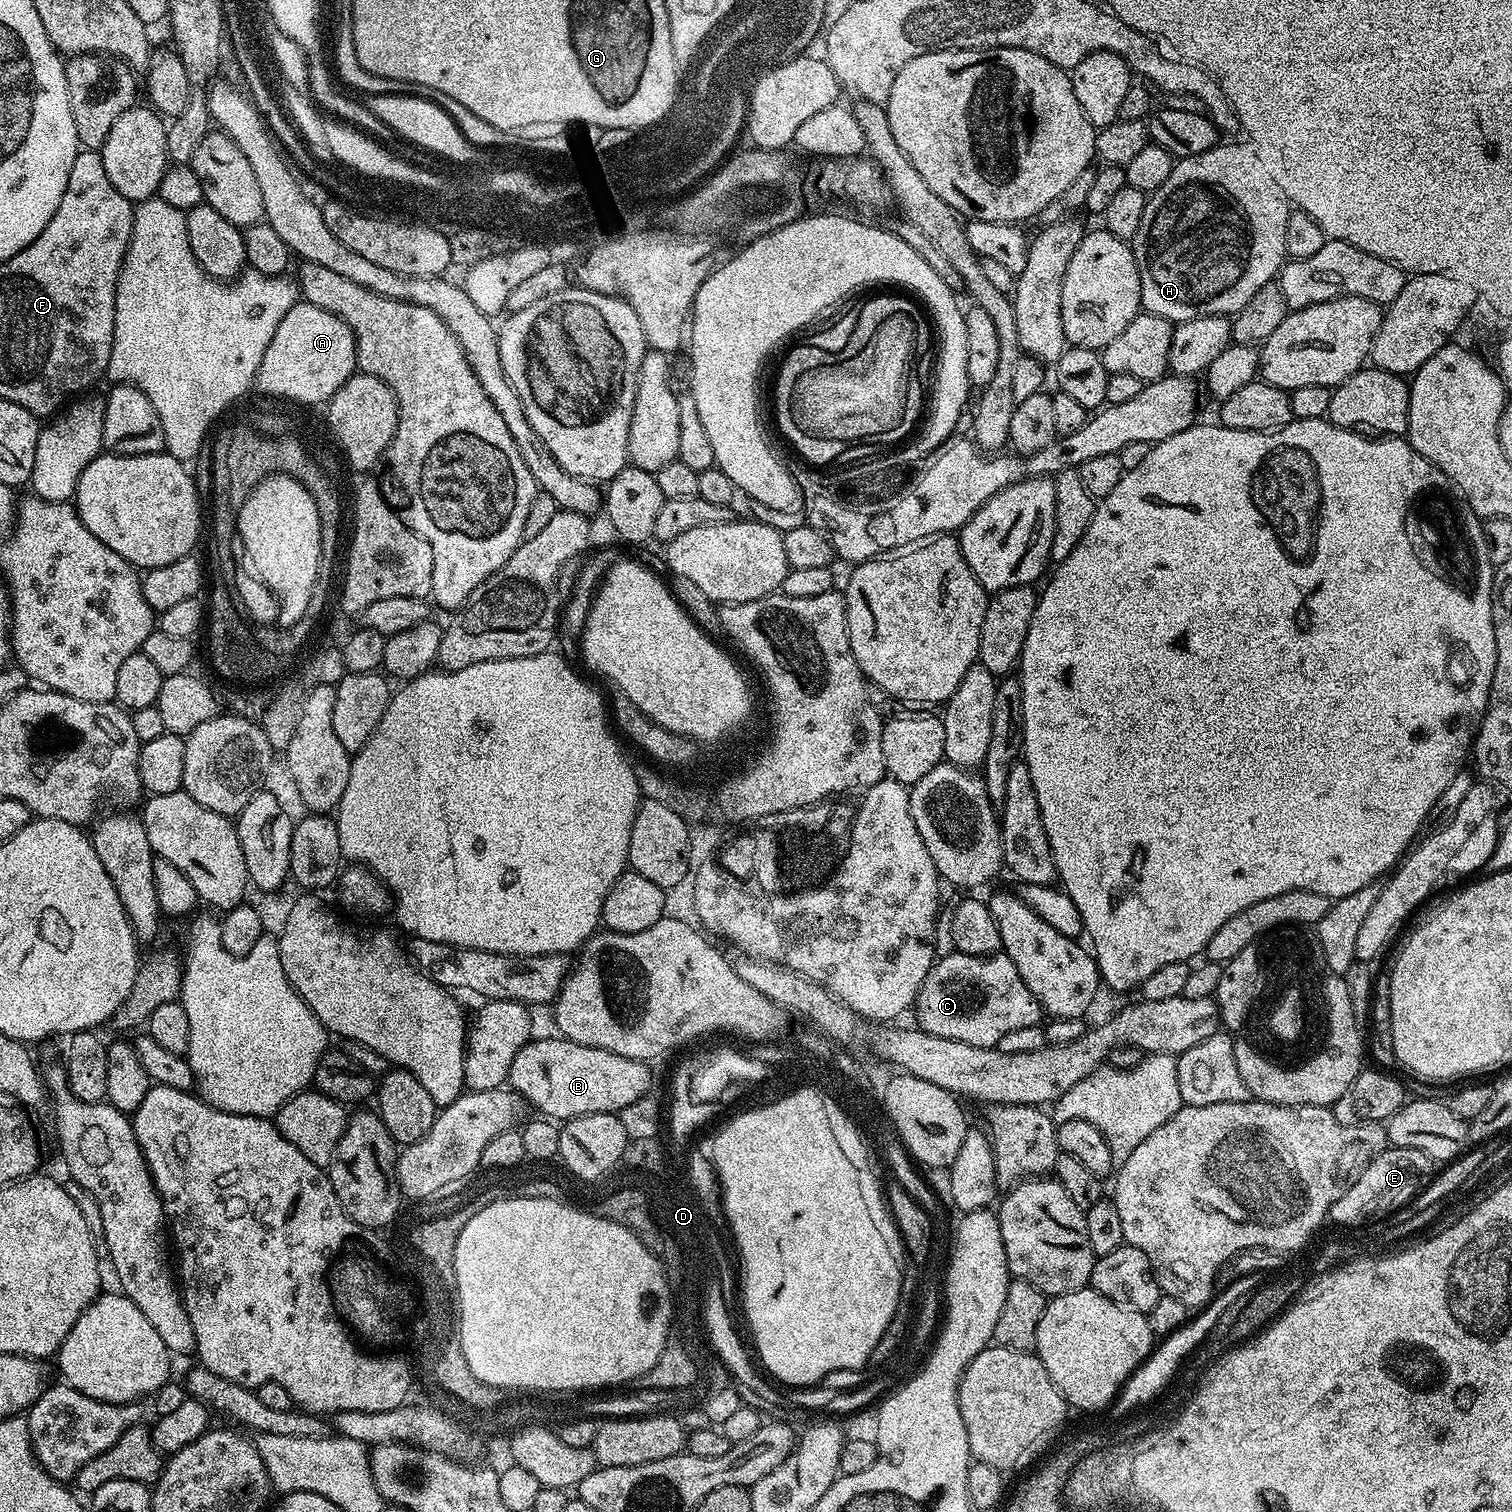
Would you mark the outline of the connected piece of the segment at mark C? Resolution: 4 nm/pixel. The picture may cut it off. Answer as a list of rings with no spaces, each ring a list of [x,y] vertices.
[[[958,951],[933,963],[916,995],[915,1012],[915,1023],[925,1032],[983,1048],[997,1047],[1010,1030],[1037,1026],[1046,1016],[1038,998],[1034,998],[1026,982],[1022,982],[1018,966],[1014,966],[1008,956],[971,956]]]

